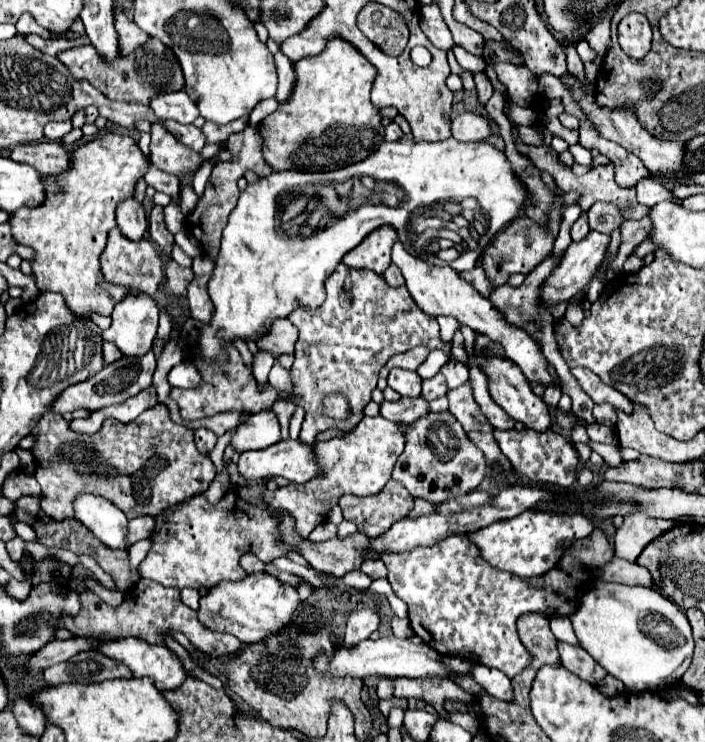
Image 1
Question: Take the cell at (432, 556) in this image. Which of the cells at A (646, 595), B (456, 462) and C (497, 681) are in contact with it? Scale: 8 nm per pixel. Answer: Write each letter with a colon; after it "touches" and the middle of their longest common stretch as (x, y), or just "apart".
A: touches (581, 597)
B: apart
C: touches (494, 668)

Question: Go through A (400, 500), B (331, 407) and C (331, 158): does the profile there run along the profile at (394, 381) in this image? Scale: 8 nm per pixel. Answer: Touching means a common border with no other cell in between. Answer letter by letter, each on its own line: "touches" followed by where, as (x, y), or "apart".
A: apart
B: apart
C: apart

